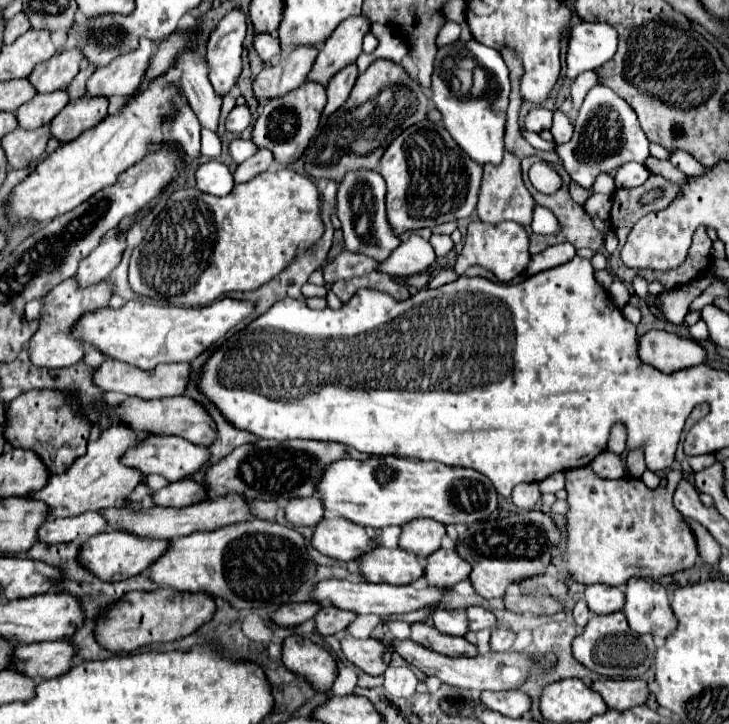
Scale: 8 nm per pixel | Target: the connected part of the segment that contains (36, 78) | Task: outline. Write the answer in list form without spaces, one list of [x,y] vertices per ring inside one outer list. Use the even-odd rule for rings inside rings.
[[[78,49],[62,51],[60,55],[50,57],[48,61],[36,65],[36,69],[30,73],[30,81],[36,87],[36,91],[48,93],[66,87],[76,73],[80,71],[80,65],[84,61],[84,55]]]

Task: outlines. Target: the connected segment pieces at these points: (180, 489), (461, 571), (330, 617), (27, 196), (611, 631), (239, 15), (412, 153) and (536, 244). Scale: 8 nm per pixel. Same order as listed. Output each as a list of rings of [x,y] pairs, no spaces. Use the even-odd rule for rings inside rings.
[[[180,479],[154,493],[154,503],[160,507],[188,507],[206,499],[206,487],[194,479]]]
[[[438,549],[428,557],[428,565],[424,571],[424,577],[428,579],[428,585],[444,585],[452,587],[458,581],[468,579],[470,573],[468,561],[464,561],[456,549]]]
[[[326,605],[316,615],[316,629],[322,635],[336,635],[342,633],[354,619],[356,613],[344,613],[342,609],[332,609],[332,605]]]
[[[166,75],[148,81],[148,85],[132,97],[124,97],[124,103],[112,115],[108,113],[106,121],[102,121],[96,129],[88,129],[88,133],[82,133],[76,141],[60,145],[54,153],[40,161],[38,167],[14,187],[8,221],[46,223],[76,209],[94,193],[112,185],[124,169],[142,161],[150,147],[160,145],[160,141],[178,141],[184,145],[190,159],[200,157],[200,123],[184,99],[182,89],[180,101],[172,101],[172,81],[168,81]],[[168,115],[172,121],[164,121]]]
[[[618,611],[610,615],[594,615],[584,627],[584,633],[580,633],[572,641],[572,653],[584,667],[604,677],[636,679],[652,665],[656,647],[654,647],[652,635],[634,635],[630,631],[626,615]]]
[[[232,9],[222,17],[210,33],[206,45],[206,63],[210,67],[210,83],[216,95],[224,97],[236,85],[242,73],[242,41],[246,37],[246,17],[240,9]]]
[[[424,121],[420,125],[412,125],[404,129],[396,137],[396,141],[392,141],[392,145],[384,151],[380,159],[380,175],[386,179],[388,185],[386,213],[388,213],[388,223],[392,225],[396,237],[400,237],[404,231],[436,227],[446,221],[470,217],[476,211],[480,181],[482,181],[482,165],[470,161],[470,157],[460,149],[460,145],[456,145],[452,135],[440,125],[432,125]]]
[[[536,156],[526,157],[526,159],[522,161],[524,183],[526,183],[526,187],[530,187],[530,193],[532,193],[532,197],[536,199],[536,203],[538,203],[538,205],[544,205],[544,207],[548,207],[548,209],[550,209],[550,211],[556,215],[556,219],[558,219],[558,221],[562,221],[562,231],[560,231],[560,233],[556,233],[556,235],[532,235],[532,237],[530,237],[530,255],[542,253],[546,247],[552,247],[552,245],[556,245],[556,243],[562,243],[562,241],[568,241],[568,243],[572,243],[576,249],[588,247],[588,249],[596,251],[596,249],[598,249],[598,247],[604,243],[604,235],[602,235],[600,231],[596,231],[596,229],[594,229],[594,225],[592,225],[592,221],[586,217],[584,209],[582,209],[578,203],[574,203],[574,201],[572,201],[572,197],[570,197],[569,193],[569,183],[571,178],[564,167],[554,164],[554,169],[558,171],[558,175],[560,175],[562,179],[562,187],[560,187],[556,193],[552,193],[552,195],[544,195],[544,193],[536,191],[536,189],[534,189],[534,185],[530,183],[530,179],[528,179],[528,169],[530,169],[530,165],[534,165],[536,162],[538,162],[538,157]]]

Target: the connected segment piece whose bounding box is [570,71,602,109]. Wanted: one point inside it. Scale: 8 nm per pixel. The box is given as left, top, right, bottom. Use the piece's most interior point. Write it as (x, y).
(586, 81)

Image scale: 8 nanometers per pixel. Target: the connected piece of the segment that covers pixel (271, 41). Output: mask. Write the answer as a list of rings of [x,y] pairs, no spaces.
[[[256,33],[254,35],[254,49],[262,61],[268,61],[272,55],[280,51],[280,43],[270,33]]]

